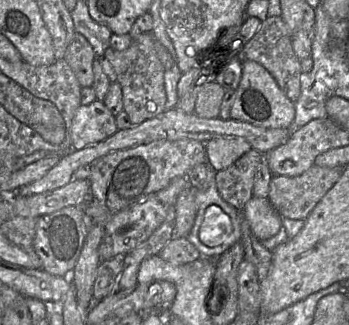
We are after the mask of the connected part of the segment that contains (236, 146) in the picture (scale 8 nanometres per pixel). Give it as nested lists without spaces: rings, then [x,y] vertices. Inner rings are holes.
[[[215,138],[205,142],[209,166],[216,172],[225,170],[251,149],[243,138]]]

